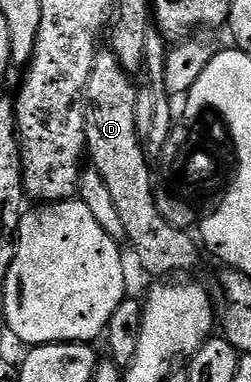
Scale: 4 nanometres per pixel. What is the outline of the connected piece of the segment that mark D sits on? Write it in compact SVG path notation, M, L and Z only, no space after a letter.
M99 49L92 64L92 74L88 76L86 97L84 99L84 113L86 115L86 149L93 169L100 172L108 193L116 203L116 212L120 212L120 224L124 224L125 241L134 245L138 258L146 266L151 266L158 274L174 276L177 270L190 270L198 262L197 241L189 238L187 231L180 226L174 226L161 212L159 199L156 197L156 178L150 175L151 159L147 155L143 135L136 128L136 100L139 87L133 86L131 75L120 68L113 50Z

